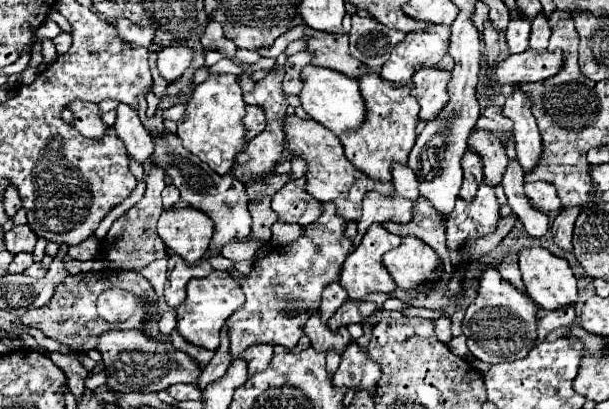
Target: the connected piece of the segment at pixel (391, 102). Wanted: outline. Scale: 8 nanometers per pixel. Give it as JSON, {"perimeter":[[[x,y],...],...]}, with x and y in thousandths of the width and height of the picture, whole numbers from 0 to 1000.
{"perimeter":[[[619,176],[596,181],[589,191],[589,220],[603,264],[599,293],[583,323],[563,328],[557,333],[557,342],[576,401],[583,401],[593,421],[599,421],[612,440],[642,445],[642,401],[645,396],[668,401],[668,381],[681,352],[688,254],[675,230],[675,210],[649,215],[642,200],[629,196]]]}

